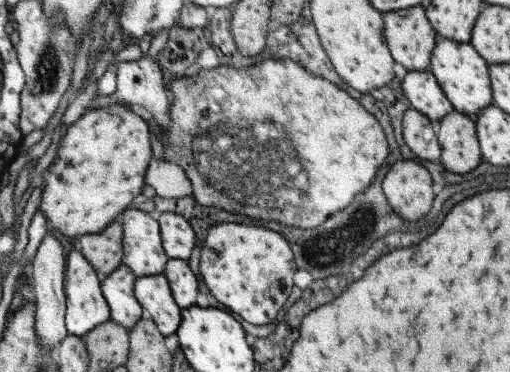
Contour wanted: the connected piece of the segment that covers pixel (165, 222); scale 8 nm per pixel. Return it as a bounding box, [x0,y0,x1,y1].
[157,212,197,260]

